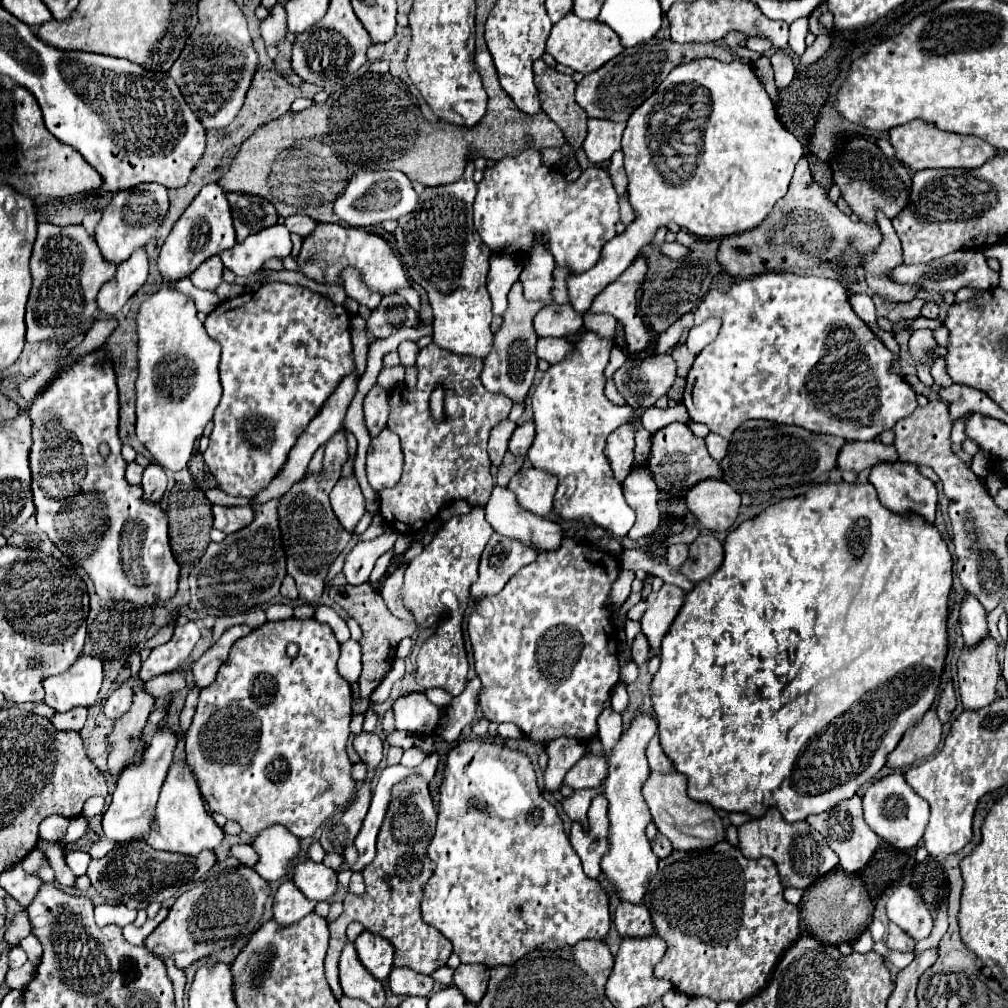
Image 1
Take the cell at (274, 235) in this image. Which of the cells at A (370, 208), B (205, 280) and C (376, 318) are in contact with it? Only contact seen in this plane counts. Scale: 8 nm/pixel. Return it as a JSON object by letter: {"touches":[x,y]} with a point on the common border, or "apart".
{"A":"apart","B":{"touches":[221,261]},"C":"apart"}

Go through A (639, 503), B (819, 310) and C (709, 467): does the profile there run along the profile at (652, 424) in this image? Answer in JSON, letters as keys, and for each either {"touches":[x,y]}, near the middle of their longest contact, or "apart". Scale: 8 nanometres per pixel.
{"A":{"touches":[646,428]},"B":{"touches":[686,411]},"C":{"touches":[669,424]}}

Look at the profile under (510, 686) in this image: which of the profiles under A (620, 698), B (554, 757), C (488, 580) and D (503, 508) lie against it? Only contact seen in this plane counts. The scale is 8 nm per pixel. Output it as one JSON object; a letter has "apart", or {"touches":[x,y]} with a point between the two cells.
{"A":{"touches":[612,690]},"B":{"touches":[566,737]},"C":{"touches":[508,580]},"D":{"touches":[555,549]}}

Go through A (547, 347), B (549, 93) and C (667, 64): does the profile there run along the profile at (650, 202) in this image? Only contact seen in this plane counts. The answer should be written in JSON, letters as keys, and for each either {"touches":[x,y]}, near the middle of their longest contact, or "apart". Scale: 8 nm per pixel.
{"A":"apart","B":"apart","C":{"touches":[672,70]}}

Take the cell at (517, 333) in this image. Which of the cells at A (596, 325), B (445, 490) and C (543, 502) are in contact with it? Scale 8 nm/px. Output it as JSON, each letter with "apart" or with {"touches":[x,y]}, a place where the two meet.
{"A":"apart","B":{"touches":[490,390]},"C":"apart"}

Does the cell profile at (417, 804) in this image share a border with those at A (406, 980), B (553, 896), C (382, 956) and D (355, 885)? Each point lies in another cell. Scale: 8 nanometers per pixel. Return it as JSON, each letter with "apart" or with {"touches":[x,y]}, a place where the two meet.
{"A":{"touches":[413,970]},"B":{"touches":[427,883]},"C":{"touches":[387,940]},"D":{"touches":[363,884]}}

